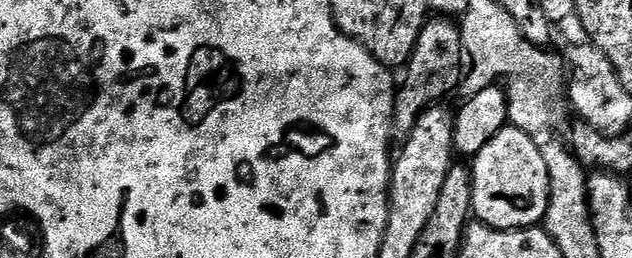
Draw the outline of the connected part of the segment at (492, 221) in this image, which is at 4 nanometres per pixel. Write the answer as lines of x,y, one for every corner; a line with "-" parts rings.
508,124
499,134
492,136
492,140
488,140
488,144
484,144
478,154
473,155
472,162
472,214
477,221
497,230
519,230
525,226
539,225
545,219
550,199
548,167
544,165
544,156
540,156
540,148
532,144
532,136

